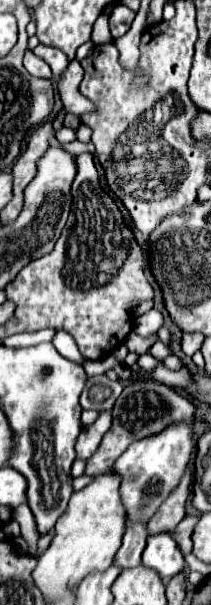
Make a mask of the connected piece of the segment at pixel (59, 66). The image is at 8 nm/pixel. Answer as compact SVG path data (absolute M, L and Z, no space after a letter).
M38 44L34 48L34 54L48 62L48 66L52 68L52 82L58 84L62 72L68 68L68 56L62 50L52 48L52 46L44 46L44 44Z

